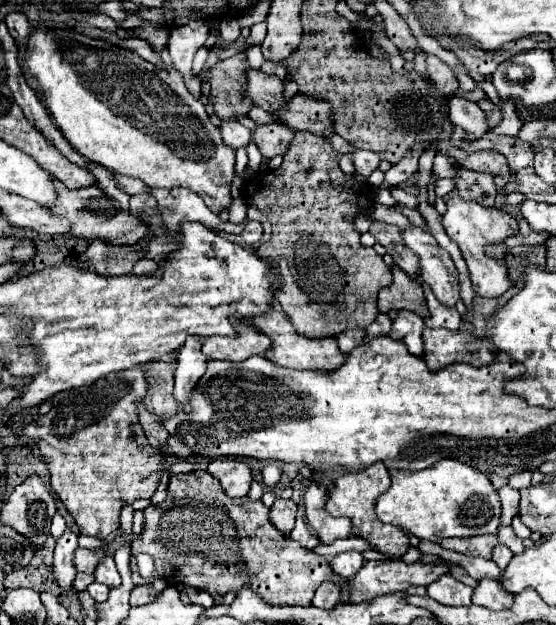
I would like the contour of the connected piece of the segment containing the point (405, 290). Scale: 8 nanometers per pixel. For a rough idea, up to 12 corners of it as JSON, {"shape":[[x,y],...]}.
{"shape":[[393,266],[379,292],[379,310],[429,316],[421,284]]}

